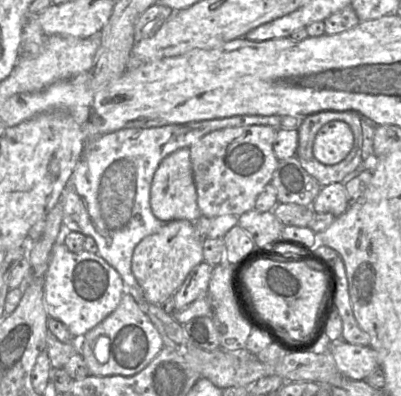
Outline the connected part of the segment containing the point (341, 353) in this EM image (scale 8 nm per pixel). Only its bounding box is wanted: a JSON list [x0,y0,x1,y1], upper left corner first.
[327,339,380,380]

